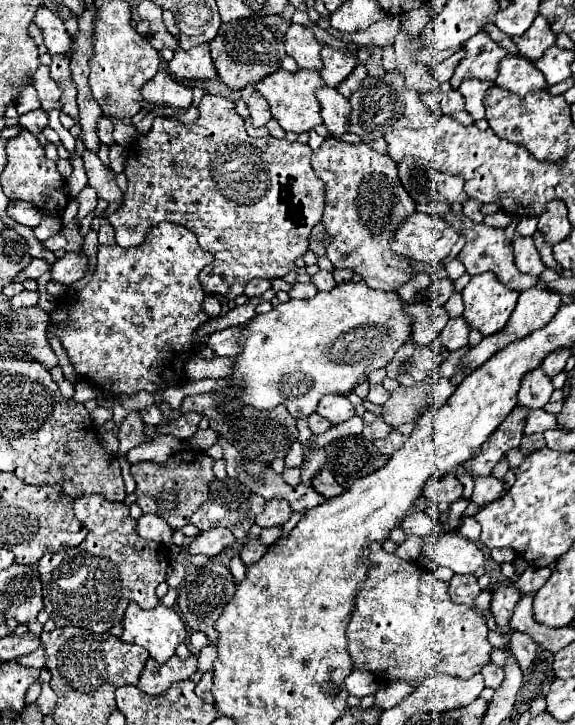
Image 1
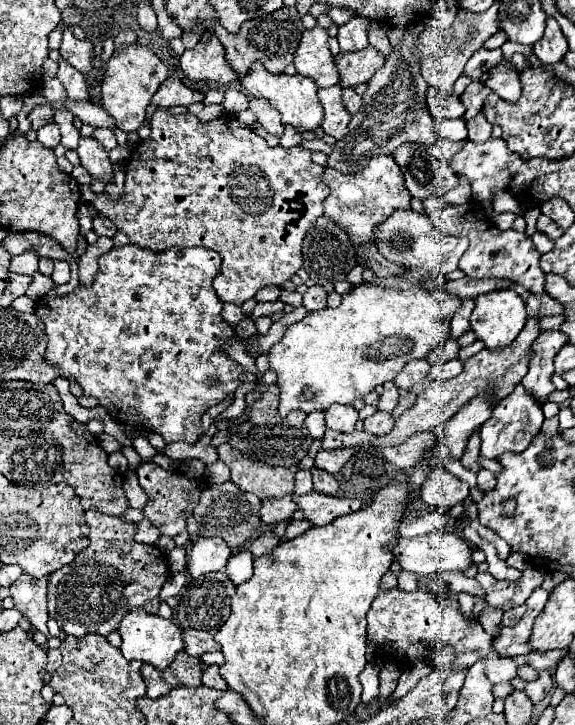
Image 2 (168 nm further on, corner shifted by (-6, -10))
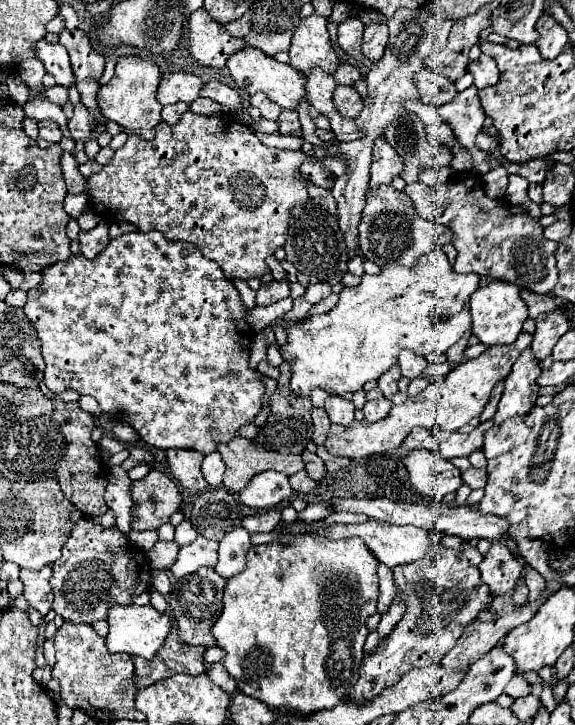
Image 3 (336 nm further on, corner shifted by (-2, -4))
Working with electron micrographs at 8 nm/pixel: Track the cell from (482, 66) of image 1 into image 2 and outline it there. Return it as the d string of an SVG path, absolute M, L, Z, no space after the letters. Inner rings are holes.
M470 82L464 90L464 94L460 96L462 104L466 106L466 114L462 118L468 120L468 118L476 116L482 110L482 104L488 94L492 94L492 92L490 92L490 88L486 88L484 82Z

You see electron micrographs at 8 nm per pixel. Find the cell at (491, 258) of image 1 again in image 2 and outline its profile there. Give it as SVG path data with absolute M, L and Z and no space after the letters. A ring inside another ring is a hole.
M432 196L422 204L424 204L424 210L430 216L432 224L440 232L448 232L448 234L462 236L462 238L470 240L470 246L460 260L460 270L468 278L504 278L504 280L512 280L512 282L524 286L532 294L544 292L544 272L538 266L540 252L536 252L532 248L532 240L526 234L516 232L516 230L500 230L490 222L478 220L470 210L464 212L464 208L476 206L474 202L468 202L460 208L454 208L450 204L446 204L446 200L442 196Z

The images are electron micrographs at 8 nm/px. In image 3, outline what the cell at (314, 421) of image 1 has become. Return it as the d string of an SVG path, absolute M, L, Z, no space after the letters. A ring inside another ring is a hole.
M520 334L518 340L512 342L512 344L504 344L504 346L496 346L496 348L492 346L482 356L478 356L474 360L466 360L458 368L454 368L446 376L444 384L430 384L418 396L408 396L404 404L392 406L390 414L380 422L366 424L366 420L362 420L362 422L354 420L350 426L332 424L330 432L328 432L328 440L324 444L326 450L334 456L344 456L344 458L350 458L350 460L368 458L368 456L374 456L374 454L394 452L406 440L410 430L416 428L416 426L442 428L442 430L462 428L466 422L470 422L472 418L482 414L484 406L490 400L492 388L510 374L512 364L516 362L516 358L530 344L532 344L532 336L530 334Z

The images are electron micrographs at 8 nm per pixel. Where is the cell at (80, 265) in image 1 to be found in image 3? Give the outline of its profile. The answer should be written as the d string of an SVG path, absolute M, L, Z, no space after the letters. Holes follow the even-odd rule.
M100 222L96 228L88 230L88 232L80 232L78 234L78 242L80 242L80 250L86 258L94 258L98 256L98 252L110 242L108 236L108 224Z

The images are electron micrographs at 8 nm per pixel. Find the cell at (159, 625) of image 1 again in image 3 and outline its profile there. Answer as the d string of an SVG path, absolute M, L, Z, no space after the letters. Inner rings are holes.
M114 606L108 610L108 636L106 636L106 646L112 654L116 652L126 652L132 656L142 656L142 658L152 658L158 648L164 644L166 636L170 634L170 618L164 612L154 610L152 606Z

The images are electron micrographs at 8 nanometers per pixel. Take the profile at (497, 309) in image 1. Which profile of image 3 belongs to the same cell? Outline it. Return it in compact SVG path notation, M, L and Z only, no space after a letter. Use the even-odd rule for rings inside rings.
M490 282L488 286L478 288L470 298L470 314L472 314L472 334L478 336L480 342L494 344L510 344L518 338L524 320L528 318L528 306L520 298L520 288L516 284L506 282Z

